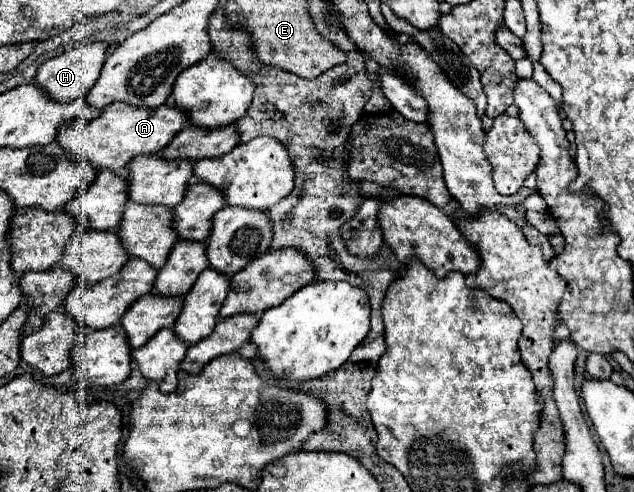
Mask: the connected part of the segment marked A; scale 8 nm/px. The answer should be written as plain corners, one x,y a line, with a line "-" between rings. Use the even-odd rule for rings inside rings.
113,102
105,106
103,114
91,122
71,120
61,128
59,144
79,160
89,160
97,170
113,170
119,176
129,176
129,160
145,152
159,152
173,140
173,136
187,124
185,112
175,104
163,104
161,108
131,108
131,104

